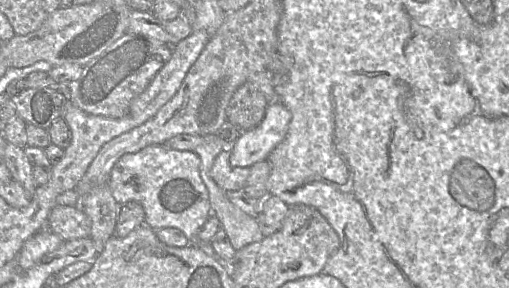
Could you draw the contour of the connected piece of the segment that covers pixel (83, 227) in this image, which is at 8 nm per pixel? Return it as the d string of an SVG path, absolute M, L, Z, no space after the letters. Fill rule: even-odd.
M55 205L48 216L48 228L64 241L88 238L91 221L80 207Z

